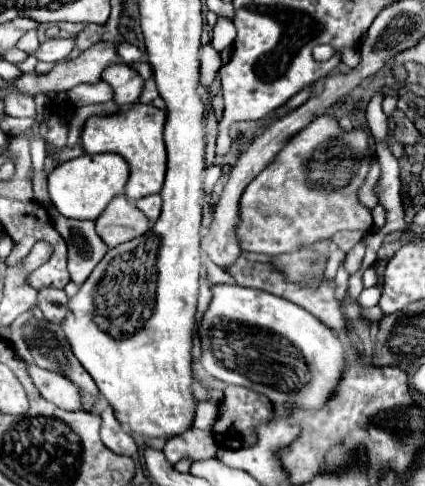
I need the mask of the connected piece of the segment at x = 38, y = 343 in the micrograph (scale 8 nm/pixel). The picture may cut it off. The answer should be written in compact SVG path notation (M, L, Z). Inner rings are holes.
M30 317L30 319L26 321L26 325L22 327L22 335L24 335L24 339L26 339L28 347L30 347L30 353L32 353L32 357L34 357L34 363L36 363L38 367L42 367L42 369L50 369L50 371L62 373L64 377L72 379L72 381L84 391L84 407L86 407L86 411L90 411L92 405L94 405L96 399L98 399L98 387L96 387L96 383L92 381L92 377L88 375L88 371L86 371L86 369L80 365L80 361L74 357L74 353L72 353L72 349L70 349L70 343L68 343L68 339L66 339L66 335L64 335L64 331L62 331L62 327L56 325L56 323L48 323L46 319L40 319L40 321L38 321L36 317Z

